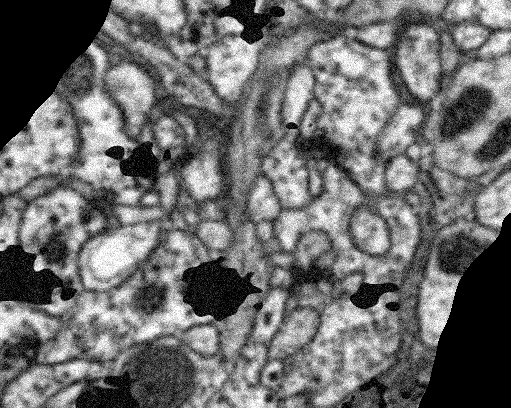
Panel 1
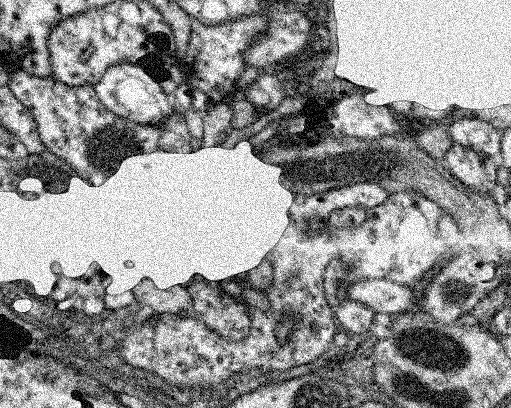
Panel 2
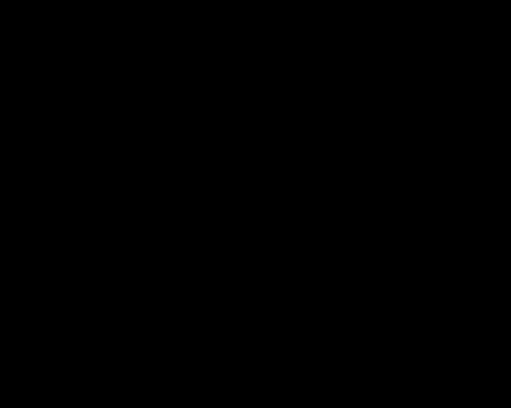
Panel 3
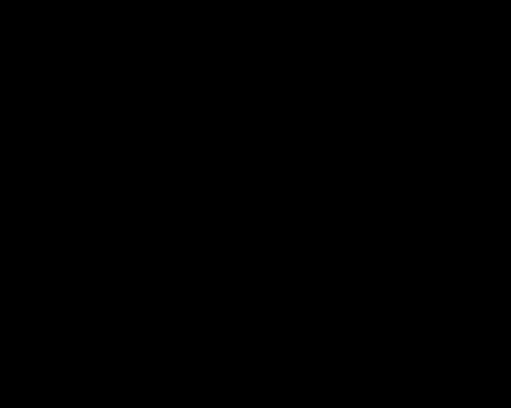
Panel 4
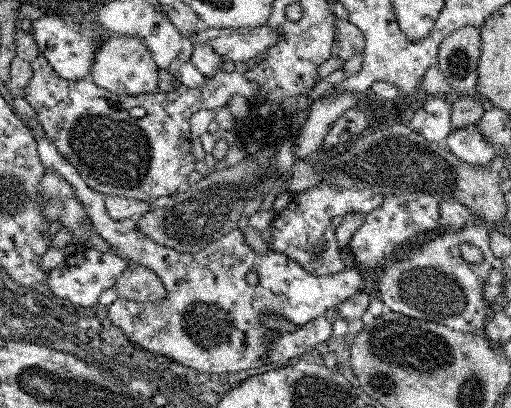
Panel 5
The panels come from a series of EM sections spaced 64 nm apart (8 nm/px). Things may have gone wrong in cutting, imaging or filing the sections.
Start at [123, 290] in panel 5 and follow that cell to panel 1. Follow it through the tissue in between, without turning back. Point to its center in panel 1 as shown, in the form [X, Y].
[297, 331]

